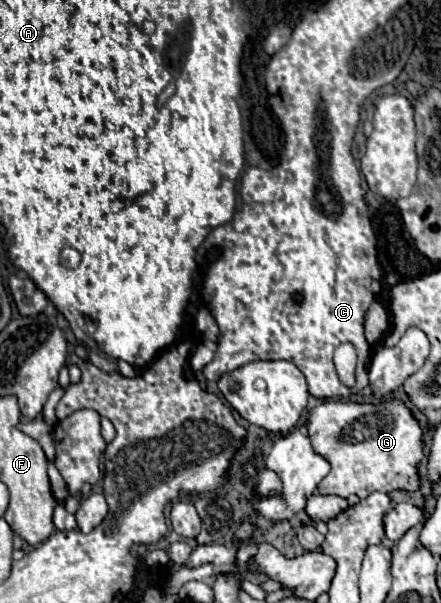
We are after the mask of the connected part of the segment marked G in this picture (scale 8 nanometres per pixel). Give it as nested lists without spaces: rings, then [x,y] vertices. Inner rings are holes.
[[[326,400],[306,414],[304,424],[308,428],[314,452],[322,454],[332,466],[328,476],[318,484],[320,494],[338,494],[342,498],[356,494],[358,498],[366,498],[372,492],[392,492],[396,488],[416,490],[416,464],[422,460],[422,428],[400,400],[382,400],[380,404]]]

